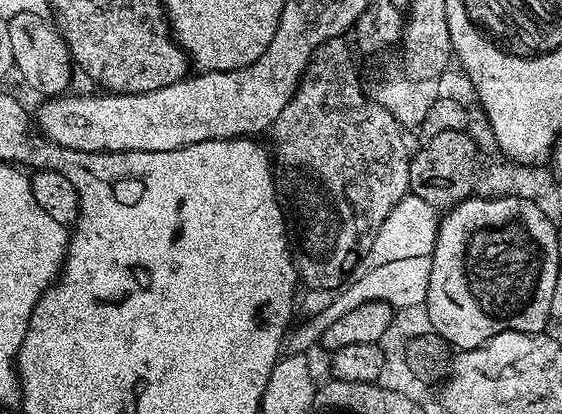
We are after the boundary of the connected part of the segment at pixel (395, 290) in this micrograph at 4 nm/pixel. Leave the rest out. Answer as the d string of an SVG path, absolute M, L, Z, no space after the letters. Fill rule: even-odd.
M429 255L405 257L404 260L389 261L388 264L377 265L371 270L362 270L357 279L352 278L339 292L336 292L334 300L329 303L328 308L304 318L305 321L299 327L297 325L290 330L285 341L286 354L308 354L311 347L316 348L318 346L325 329L328 329L336 319L365 302L385 302L396 310L410 307L410 305L424 304L428 295L431 273L432 259Z

